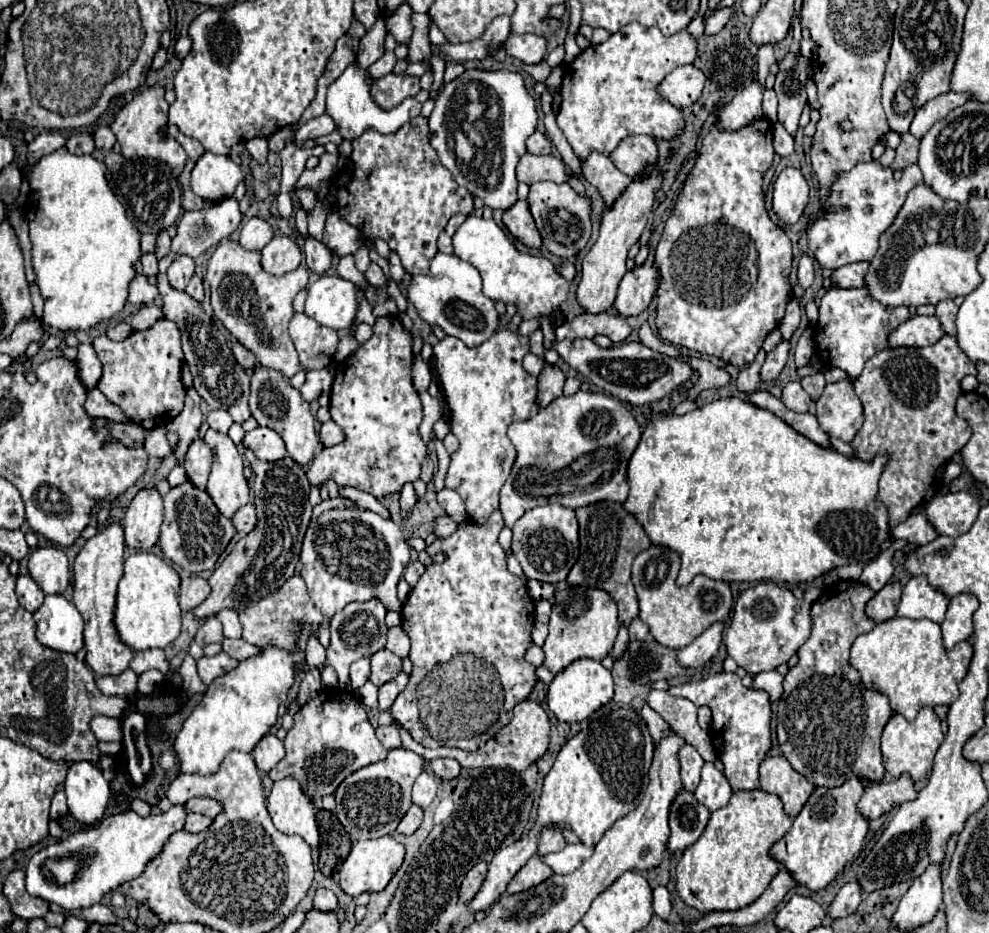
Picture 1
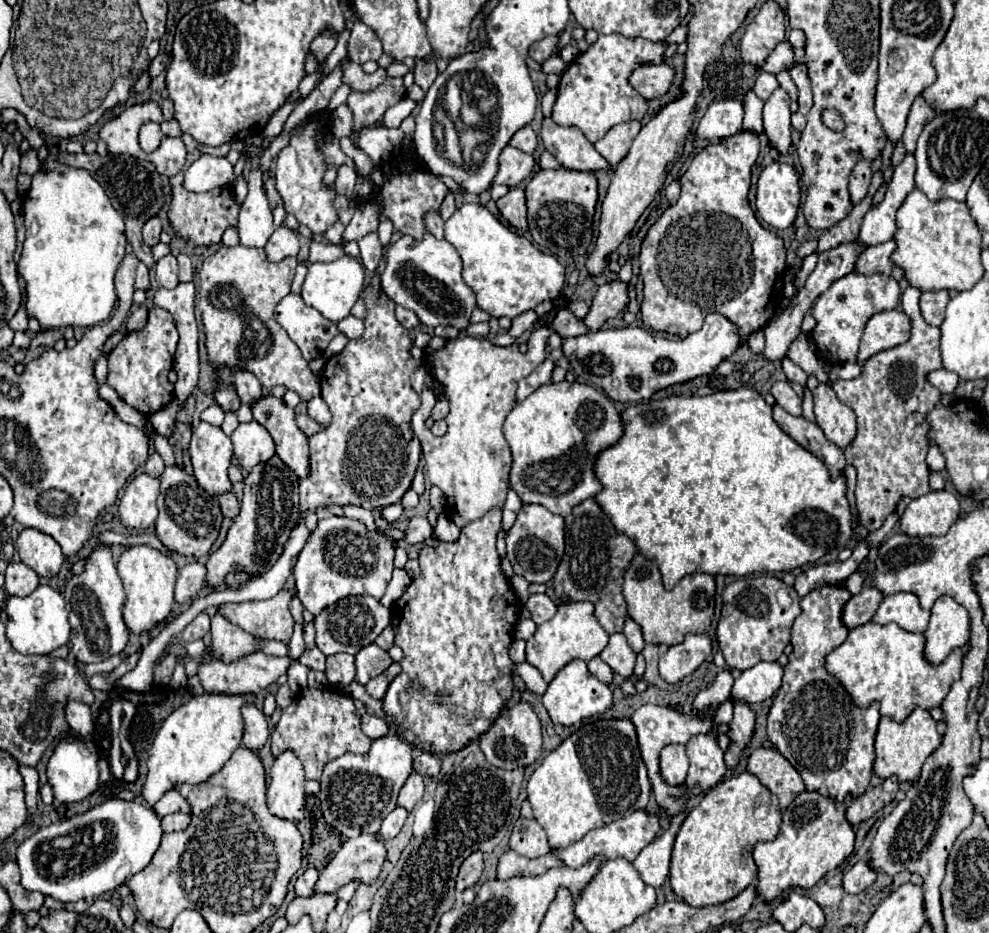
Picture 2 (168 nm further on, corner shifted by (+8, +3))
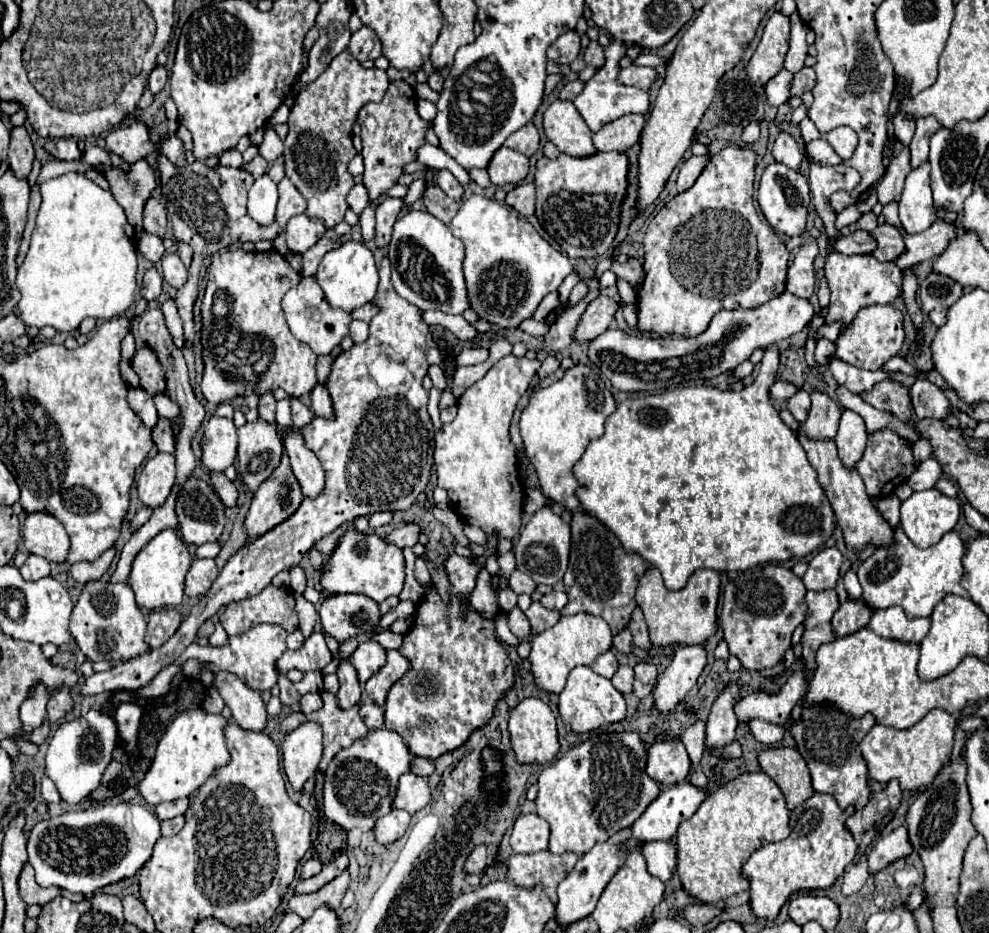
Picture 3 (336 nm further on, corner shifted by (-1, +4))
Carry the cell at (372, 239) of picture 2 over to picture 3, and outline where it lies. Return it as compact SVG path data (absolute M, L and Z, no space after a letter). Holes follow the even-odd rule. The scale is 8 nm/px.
M385 199L379 207L377 207L377 227L375 227L375 245L377 249L383 249L389 245L389 239L391 239L391 233L393 233L393 225L399 217L399 211L401 211L401 205L403 201L401 199Z

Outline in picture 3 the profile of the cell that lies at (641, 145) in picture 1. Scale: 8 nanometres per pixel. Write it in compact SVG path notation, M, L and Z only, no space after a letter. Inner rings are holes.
M623 115L613 123L605 125L599 133L593 135L593 145L597 151L629 151L641 137L645 127L643 115Z

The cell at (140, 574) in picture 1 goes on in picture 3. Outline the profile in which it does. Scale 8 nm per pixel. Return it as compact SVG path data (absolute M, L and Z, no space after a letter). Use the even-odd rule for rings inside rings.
M173 529L161 531L157 537L153 537L135 557L129 585L135 591L137 605L145 607L149 611L163 609L163 607L175 607L183 599L183 585L185 585L185 573L191 567L191 555L185 547L185 543L177 537Z

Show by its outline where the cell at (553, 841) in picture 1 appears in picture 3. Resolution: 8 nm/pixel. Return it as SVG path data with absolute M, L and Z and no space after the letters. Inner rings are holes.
M535 813L521 815L511 831L513 853L537 853L549 847L549 823Z

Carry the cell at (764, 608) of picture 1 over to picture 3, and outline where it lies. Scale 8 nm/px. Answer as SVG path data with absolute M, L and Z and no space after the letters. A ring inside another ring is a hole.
M783 565L753 567L727 583L719 623L731 655L735 655L747 671L773 669L791 649L791 635L805 619L805 593L803 581Z

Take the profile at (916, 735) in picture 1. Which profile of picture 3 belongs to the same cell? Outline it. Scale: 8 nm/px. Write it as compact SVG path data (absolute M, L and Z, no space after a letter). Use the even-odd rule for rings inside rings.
M933 709L917 725L905 731L887 725L875 725L861 741L861 753L869 765L869 779L875 779L879 783L899 779L901 789L917 789L921 785L929 785L933 781L933 775L951 757L955 723L957 719L953 719L953 715L949 715L947 711Z

